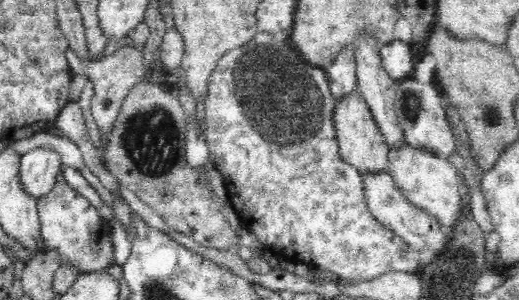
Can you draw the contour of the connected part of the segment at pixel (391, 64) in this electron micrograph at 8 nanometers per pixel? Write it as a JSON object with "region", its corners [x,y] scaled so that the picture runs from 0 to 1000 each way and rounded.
{"region":[[[761,130],[734,153],[732,180],[742,233],[759,267],[771,273],[796,253],[802,193],[792,147]]]}

